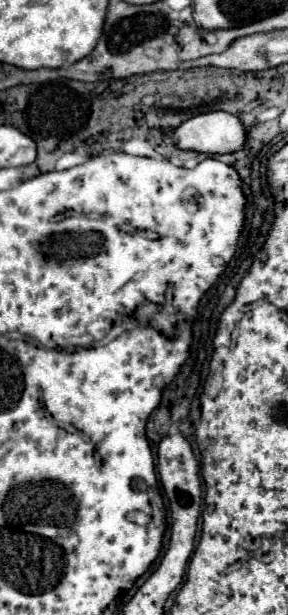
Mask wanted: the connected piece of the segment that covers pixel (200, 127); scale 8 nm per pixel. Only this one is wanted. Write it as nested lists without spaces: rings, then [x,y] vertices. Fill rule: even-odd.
[[[206,112],[170,130],[174,144],[182,150],[204,154],[230,154],[246,146],[248,136],[240,118],[228,112]]]

